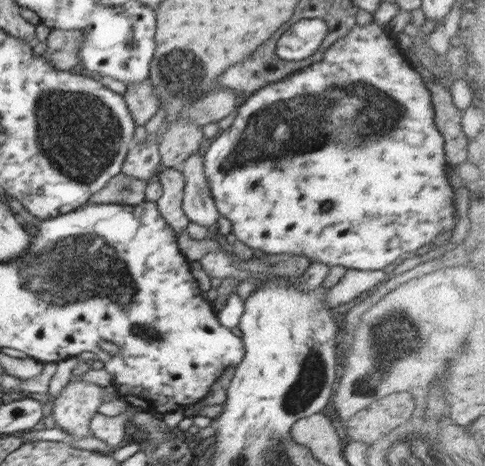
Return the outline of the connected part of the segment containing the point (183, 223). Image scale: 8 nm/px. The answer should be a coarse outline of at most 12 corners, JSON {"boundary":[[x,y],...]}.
{"boundary":[[161,167],[157,209],[178,236],[189,223],[182,208],[180,167]]}

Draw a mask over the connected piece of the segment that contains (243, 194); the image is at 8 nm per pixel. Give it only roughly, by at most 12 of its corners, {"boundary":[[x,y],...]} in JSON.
{"boundary":[[355,24],[203,156],[232,234],[382,270],[455,227],[436,105]]}

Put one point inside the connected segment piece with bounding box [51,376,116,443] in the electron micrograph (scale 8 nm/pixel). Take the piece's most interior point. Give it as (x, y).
(79, 401)

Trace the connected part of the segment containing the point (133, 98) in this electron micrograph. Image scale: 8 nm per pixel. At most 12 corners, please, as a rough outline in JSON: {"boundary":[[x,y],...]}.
{"boundary":[[150,78],[127,85],[123,97],[137,126],[161,108]]}

